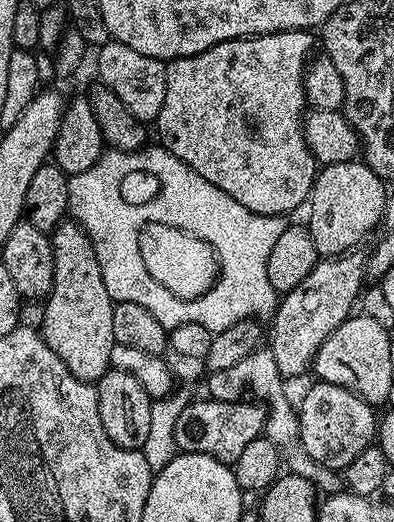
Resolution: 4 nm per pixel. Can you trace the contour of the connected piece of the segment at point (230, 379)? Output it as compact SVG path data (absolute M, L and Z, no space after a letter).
M257 350L241 358L237 366L229 366L229 370L222 372L221 380L223 380L221 399L225 402L249 400L266 407L267 417L263 435L269 442L273 442L273 446L279 448L282 463L290 475L309 478L309 482L323 494L334 494L340 491L340 473L334 468L327 468L321 462L309 458L299 447L299 414L293 400L291 404L290 398L287 397L287 388L283 385L286 384L285 377L277 370L277 362L273 362L273 354L270 350Z

